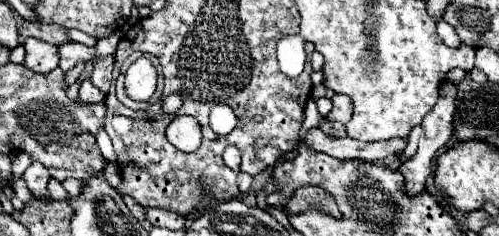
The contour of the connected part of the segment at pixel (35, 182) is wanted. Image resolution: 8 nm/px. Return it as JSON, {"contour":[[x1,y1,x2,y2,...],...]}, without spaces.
{"contour":[[32,163,26,169,26,173,24,173,22,179,26,181,28,189,34,193,34,197,38,201,48,201,50,199,48,197,48,181,50,181,50,175,48,175,48,171,40,163]]}

